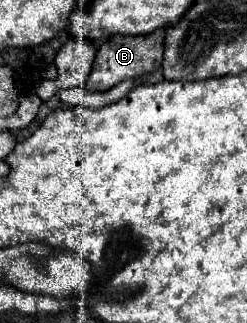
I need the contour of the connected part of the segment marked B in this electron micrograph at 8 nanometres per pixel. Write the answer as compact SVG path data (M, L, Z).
M155 30L147 36L111 36L97 52L93 72L85 82L85 88L91 92L105 92L127 78L135 78L161 68L161 50L163 50L165 30Z

